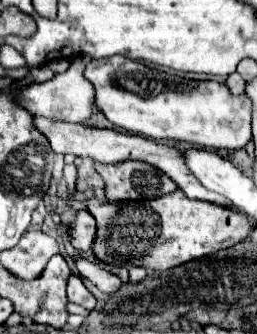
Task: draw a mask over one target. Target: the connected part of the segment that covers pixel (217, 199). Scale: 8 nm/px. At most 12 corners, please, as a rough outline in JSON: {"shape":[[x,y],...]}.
{"shape":[[36,118],[54,152],[102,164],[146,162],[188,198],[232,206],[186,168],[180,150],[106,128]]}

